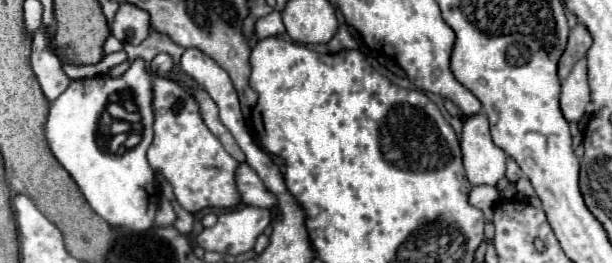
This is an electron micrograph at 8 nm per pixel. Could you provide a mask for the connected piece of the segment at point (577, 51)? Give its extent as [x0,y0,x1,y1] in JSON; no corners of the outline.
[559,24,591,80]

